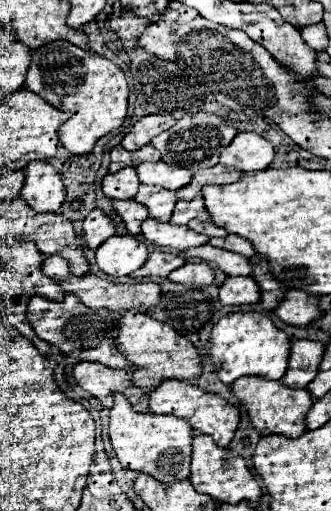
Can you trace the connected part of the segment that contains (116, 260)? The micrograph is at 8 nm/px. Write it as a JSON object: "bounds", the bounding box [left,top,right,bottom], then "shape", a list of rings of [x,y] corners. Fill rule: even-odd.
{"bounds":[96,235,148,277],"shape":[[[114,235],[96,249],[98,267],[112,277],[124,277],[140,269],[148,259],[148,245],[134,235]]]}

